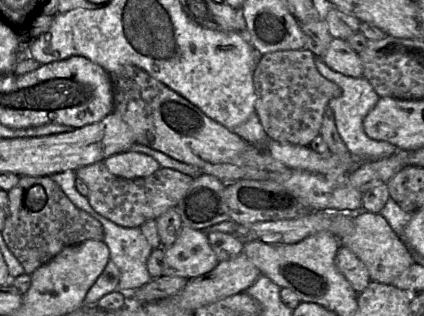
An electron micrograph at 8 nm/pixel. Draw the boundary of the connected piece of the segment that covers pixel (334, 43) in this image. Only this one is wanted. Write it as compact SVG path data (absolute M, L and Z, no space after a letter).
M332 39L327 51L320 58L332 70L343 75L354 78L363 76L359 54L345 40Z

